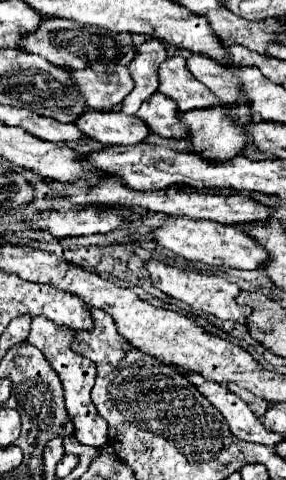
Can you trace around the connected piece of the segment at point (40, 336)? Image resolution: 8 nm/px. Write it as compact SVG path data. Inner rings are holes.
M33 317L31 319L31 331L29 331L27 343L39 347L39 351L47 357L49 365L59 375L59 379L63 383L63 393L65 393L65 407L67 407L67 411L75 423L77 441L83 445L91 445L91 447L101 447L107 443L107 423L103 417L97 415L97 409L91 401L91 389L93 389L93 383L97 377L97 369L95 369L93 361L71 351L71 347L69 347L71 341L73 341L71 329L55 325L53 321L49 321L45 317Z

